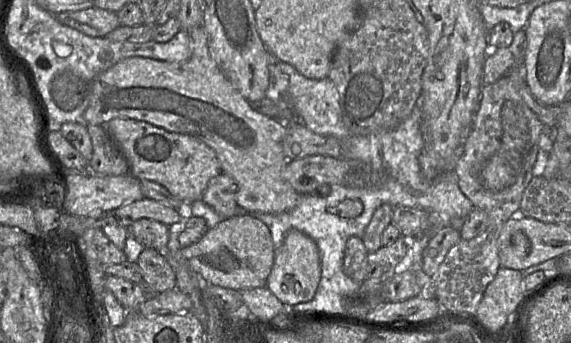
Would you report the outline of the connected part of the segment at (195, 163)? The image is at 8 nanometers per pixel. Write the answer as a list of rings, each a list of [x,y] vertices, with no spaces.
[[[114,118],[106,123],[105,128],[127,160],[130,175],[138,180],[146,179],[162,185],[179,200],[192,203],[201,199],[211,180],[221,173],[221,165],[215,151],[193,136],[172,133],[133,119]]]

